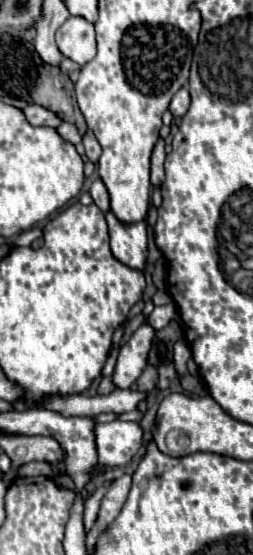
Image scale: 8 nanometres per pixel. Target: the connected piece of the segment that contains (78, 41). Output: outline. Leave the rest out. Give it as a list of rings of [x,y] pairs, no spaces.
[[[70,16],[56,32],[58,50],[78,62],[86,64],[96,56],[96,40],[94,40],[94,26],[80,16]]]

